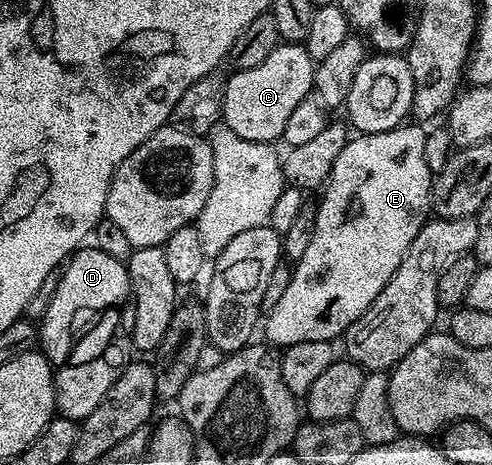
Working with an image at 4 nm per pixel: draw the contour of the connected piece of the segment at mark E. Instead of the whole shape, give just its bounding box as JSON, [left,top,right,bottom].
[264,123,435,347]

